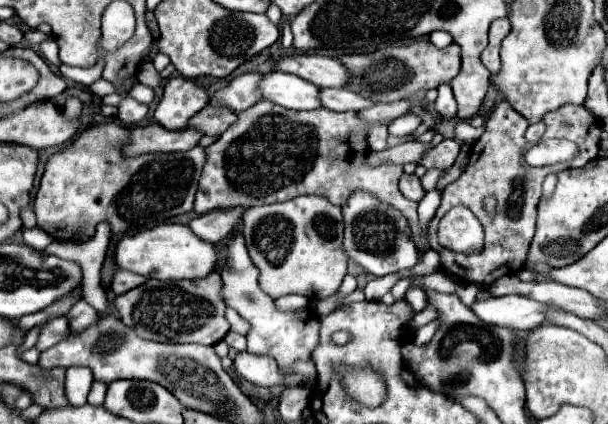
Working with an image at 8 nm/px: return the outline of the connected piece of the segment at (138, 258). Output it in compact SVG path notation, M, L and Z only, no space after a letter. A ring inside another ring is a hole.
M163 223L133 235L123 235L113 249L113 261L119 269L151 279L199 279L217 265L217 249L193 235L187 225Z

